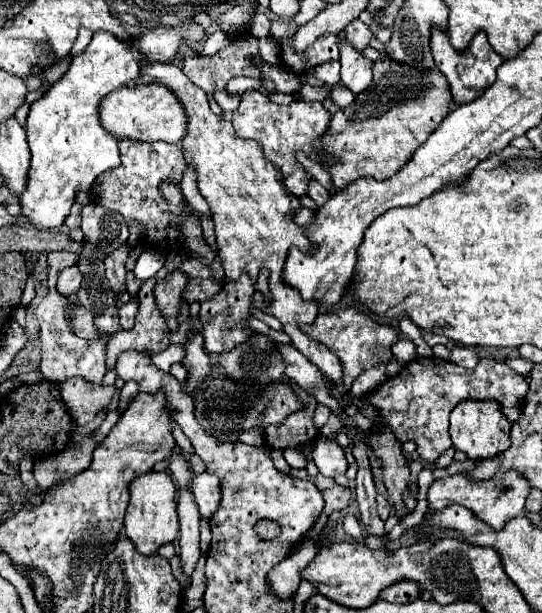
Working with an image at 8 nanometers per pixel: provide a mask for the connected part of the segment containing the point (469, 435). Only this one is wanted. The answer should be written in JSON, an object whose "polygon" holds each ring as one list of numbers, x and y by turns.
{"polygon":[[465,400,459,402,457,408,451,412,451,426,449,436,453,442,453,448,463,452,469,460,485,460,495,458,501,452,505,452,511,446,511,424,503,420,501,408,493,402,479,402,479,400]]}

